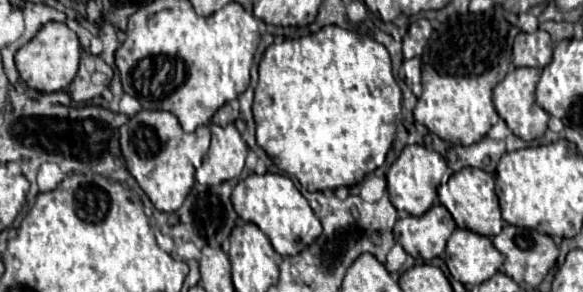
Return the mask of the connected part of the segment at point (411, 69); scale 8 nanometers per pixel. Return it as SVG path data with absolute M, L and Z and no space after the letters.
M419 57L404 60L402 68L405 75L406 84L414 85L421 82L421 59Z

